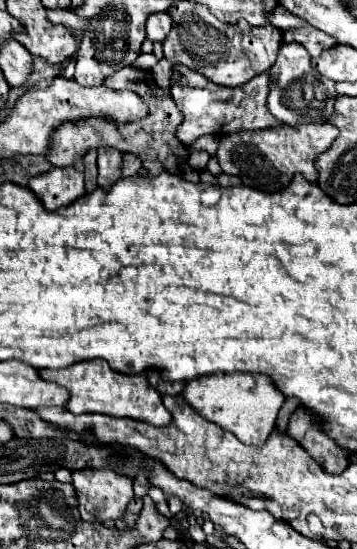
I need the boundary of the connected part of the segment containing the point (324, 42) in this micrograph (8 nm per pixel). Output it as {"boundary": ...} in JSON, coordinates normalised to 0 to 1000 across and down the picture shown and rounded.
{"boundary":[[[854,46],[854,49],[826,49],[826,53],[804,53],[793,60],[793,75],[798,78],[838,78],[849,82],[871,104],[894,104],[905,89],[922,89],[933,86],[938,78],[938,67],[916,67],[916,60],[871,49],[871,46]]]}

